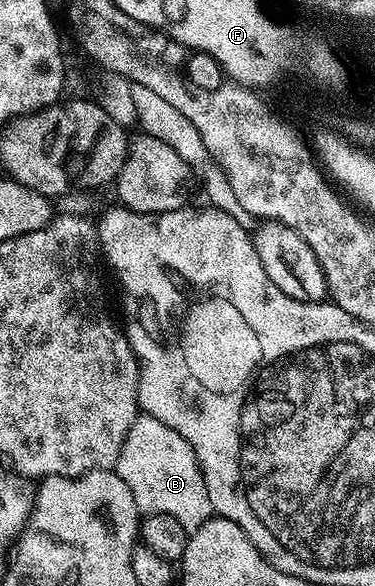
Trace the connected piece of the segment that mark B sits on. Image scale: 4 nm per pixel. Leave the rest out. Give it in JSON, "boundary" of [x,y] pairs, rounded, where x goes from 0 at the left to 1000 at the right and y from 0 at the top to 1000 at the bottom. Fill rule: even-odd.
{"boundary":[[[373,705],[355,717],[301,800],[344,826],[344,840],[355,840],[355,853],[384,879],[461,881],[504,908],[536,901],[568,882],[557,840],[515,765],[451,724],[429,724],[408,710]]]}

